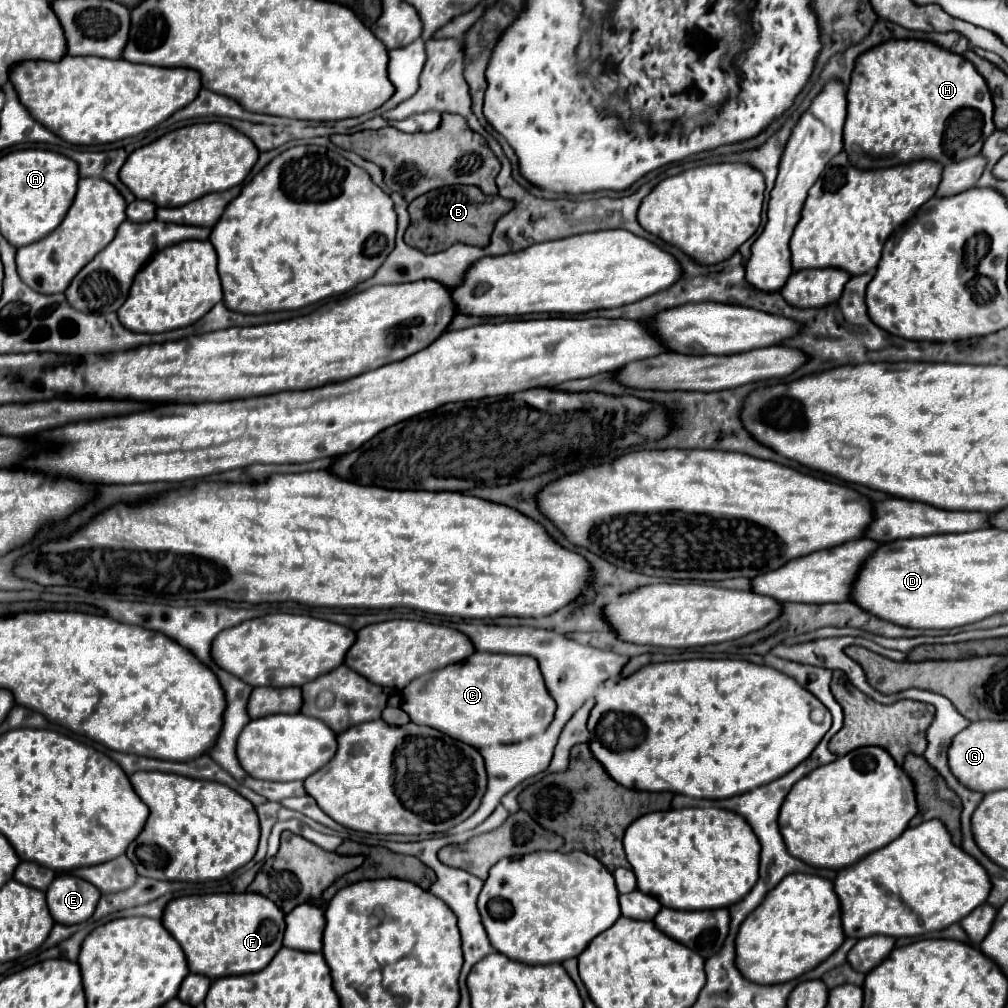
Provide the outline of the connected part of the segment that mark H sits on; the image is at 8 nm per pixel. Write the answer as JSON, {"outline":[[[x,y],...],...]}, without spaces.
{"outline":[[[891,39],[859,55],[851,73],[847,101],[843,149],[851,163],[861,169],[893,167],[925,157],[947,165],[951,161],[977,155],[985,137],[995,129],[991,93],[975,67],[957,53],[917,39]]]}

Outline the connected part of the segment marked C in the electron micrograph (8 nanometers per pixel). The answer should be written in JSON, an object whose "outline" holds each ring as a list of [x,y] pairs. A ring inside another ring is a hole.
{"outline":[[[479,653],[471,655],[463,663],[443,667],[411,681],[403,691],[403,709],[409,711],[411,721],[419,725],[435,727],[453,739],[471,743],[471,747],[489,747],[493,743],[517,743],[543,733],[555,717],[557,703],[549,695],[539,663],[527,655],[501,655],[501,653]]]}

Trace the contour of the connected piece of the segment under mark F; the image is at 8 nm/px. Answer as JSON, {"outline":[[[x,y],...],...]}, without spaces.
{"outline":[[[255,892],[213,893],[213,895],[203,895],[203,897],[197,897],[197,895],[195,897],[177,897],[177,899],[167,903],[161,921],[163,921],[163,927],[177,939],[177,943],[185,951],[189,971],[199,973],[199,975],[207,975],[209,979],[261,971],[263,967],[269,965],[269,961],[275,957],[275,953],[283,947],[285,913],[275,903],[271,903],[267,897]]]}

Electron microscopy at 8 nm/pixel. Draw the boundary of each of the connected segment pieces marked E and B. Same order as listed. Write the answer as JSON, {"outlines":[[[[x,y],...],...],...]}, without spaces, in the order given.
{"outlines":[[[[59,875],[47,889],[47,905],[51,917],[63,925],[87,921],[99,901],[101,893],[95,885],[75,875]]],[[[451,185],[433,189],[427,195],[417,197],[409,205],[411,225],[407,227],[405,243],[415,249],[423,249],[425,253],[439,253],[455,243],[485,247],[489,245],[495,223],[503,213],[511,211],[511,207],[513,201],[507,201],[499,195],[485,197],[485,207],[483,207],[483,193],[473,185]]]]}

